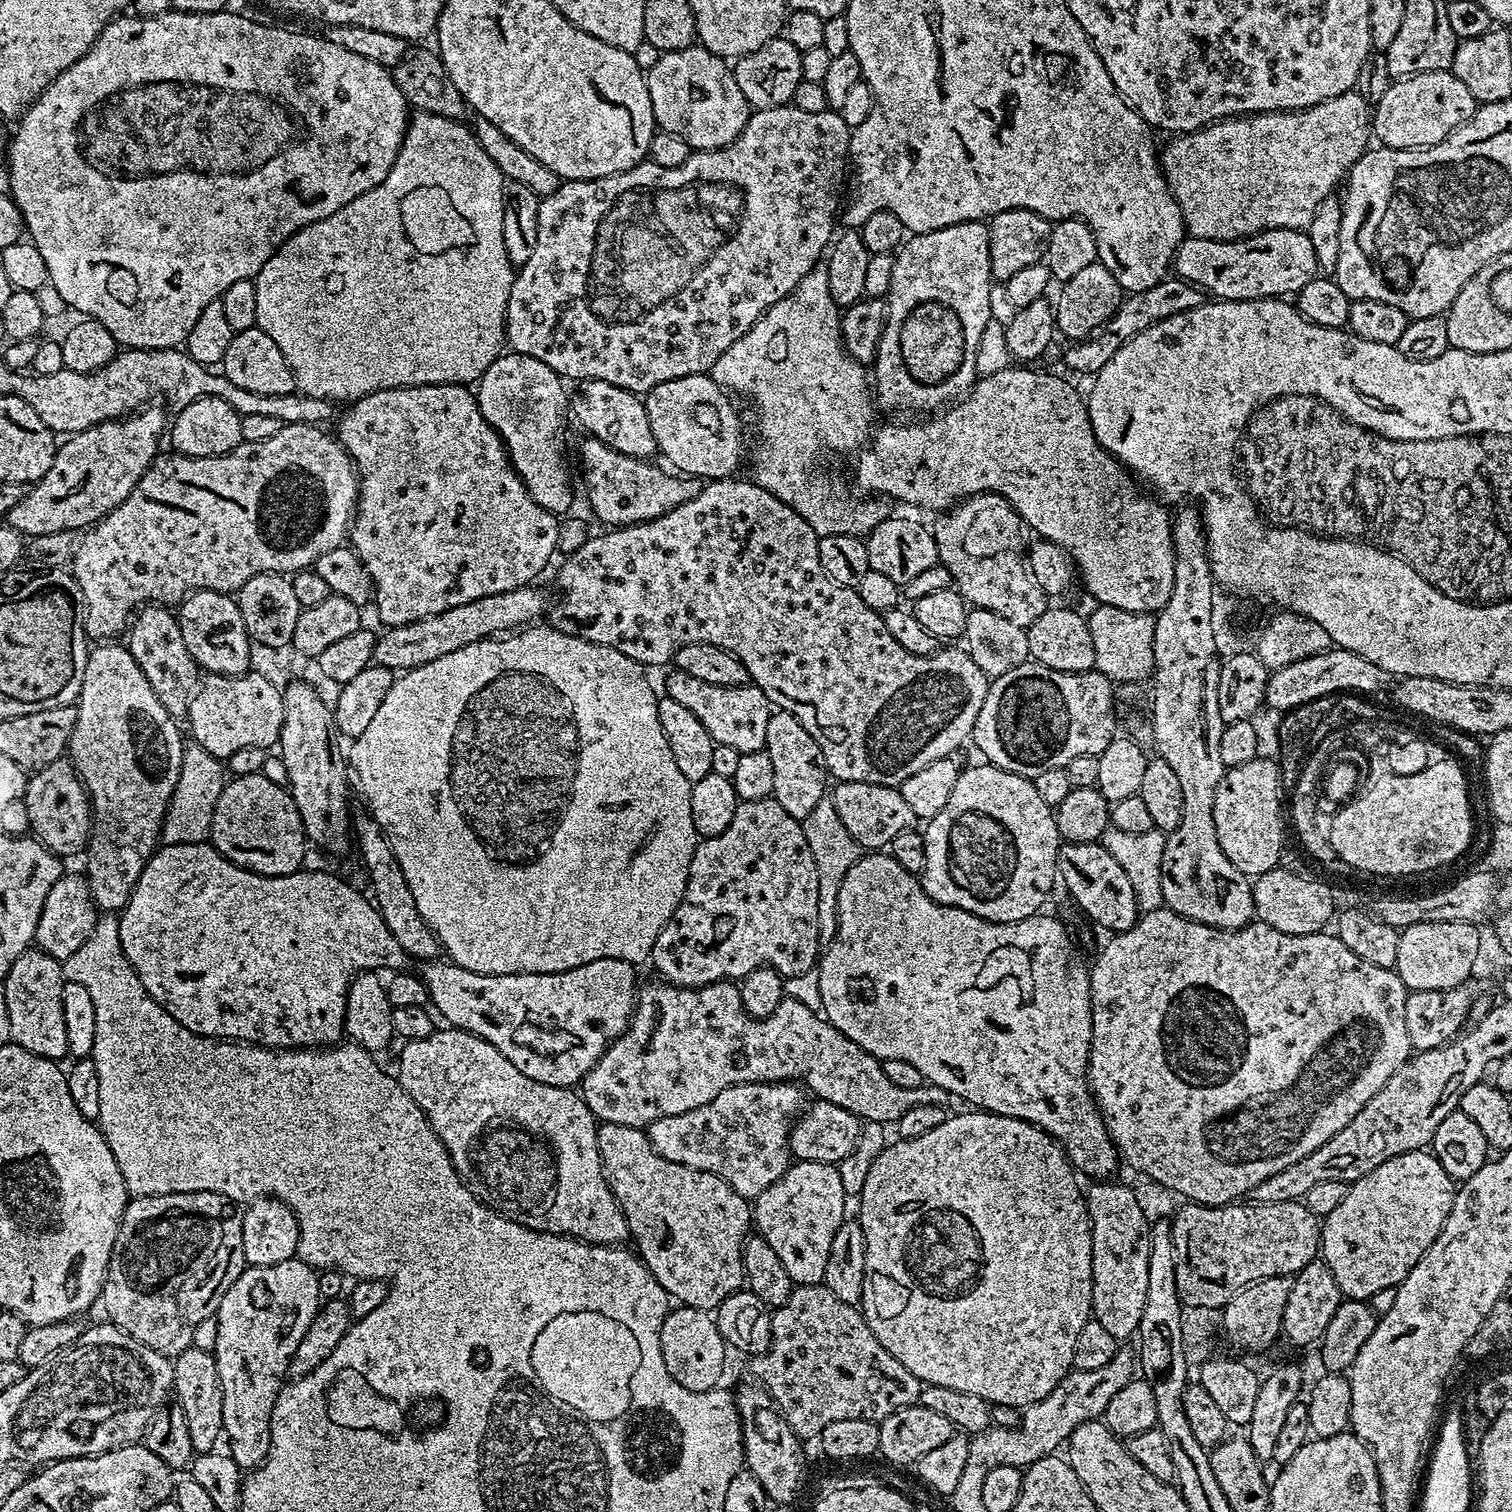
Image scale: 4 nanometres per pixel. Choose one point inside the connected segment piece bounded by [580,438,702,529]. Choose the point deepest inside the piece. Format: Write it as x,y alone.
621,490

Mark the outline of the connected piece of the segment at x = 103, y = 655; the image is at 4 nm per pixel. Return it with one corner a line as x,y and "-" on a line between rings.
120,642
101,643
88,653
88,665
76,708
76,725
66,749
70,763
76,775
84,781
84,789
92,801
94,827
86,849
86,879
93,902
104,914
119,913
128,905
148,860
158,851
162,840
161,828
177,786
186,747
177,726
179,723
162,706
138,662
123,643
116,643

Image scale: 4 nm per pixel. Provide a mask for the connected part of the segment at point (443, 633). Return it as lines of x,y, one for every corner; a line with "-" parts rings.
529,586
510,590
506,594
487,596
468,602
466,606
456,606
441,616
431,616
402,628
388,628
385,636
381,635
376,641
373,661
383,668
391,668
393,673
403,674
413,668
426,666
438,658
446,658
446,654
454,654
454,650
462,650
479,640
491,640
501,634
535,625
539,621
536,619
544,611
545,615
550,608
547,594
536,587

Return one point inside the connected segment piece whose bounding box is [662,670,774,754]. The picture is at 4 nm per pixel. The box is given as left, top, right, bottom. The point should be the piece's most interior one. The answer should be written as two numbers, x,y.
736,717

